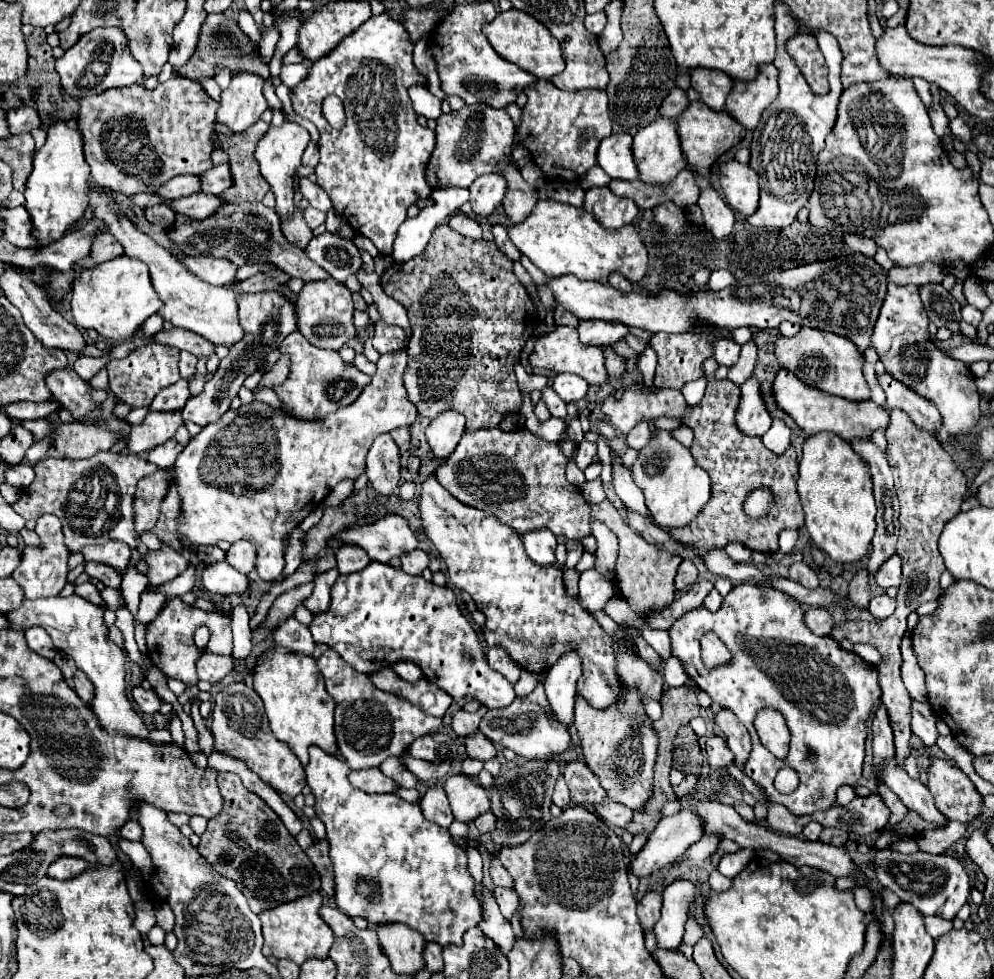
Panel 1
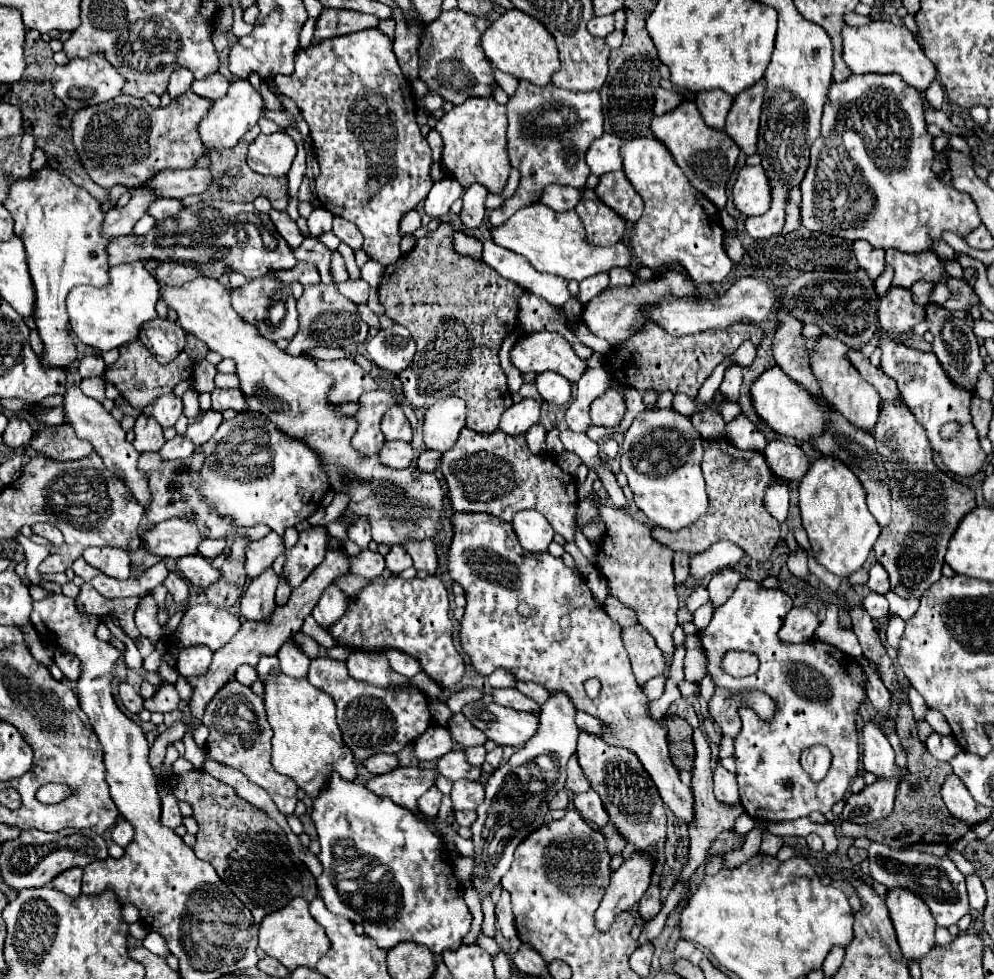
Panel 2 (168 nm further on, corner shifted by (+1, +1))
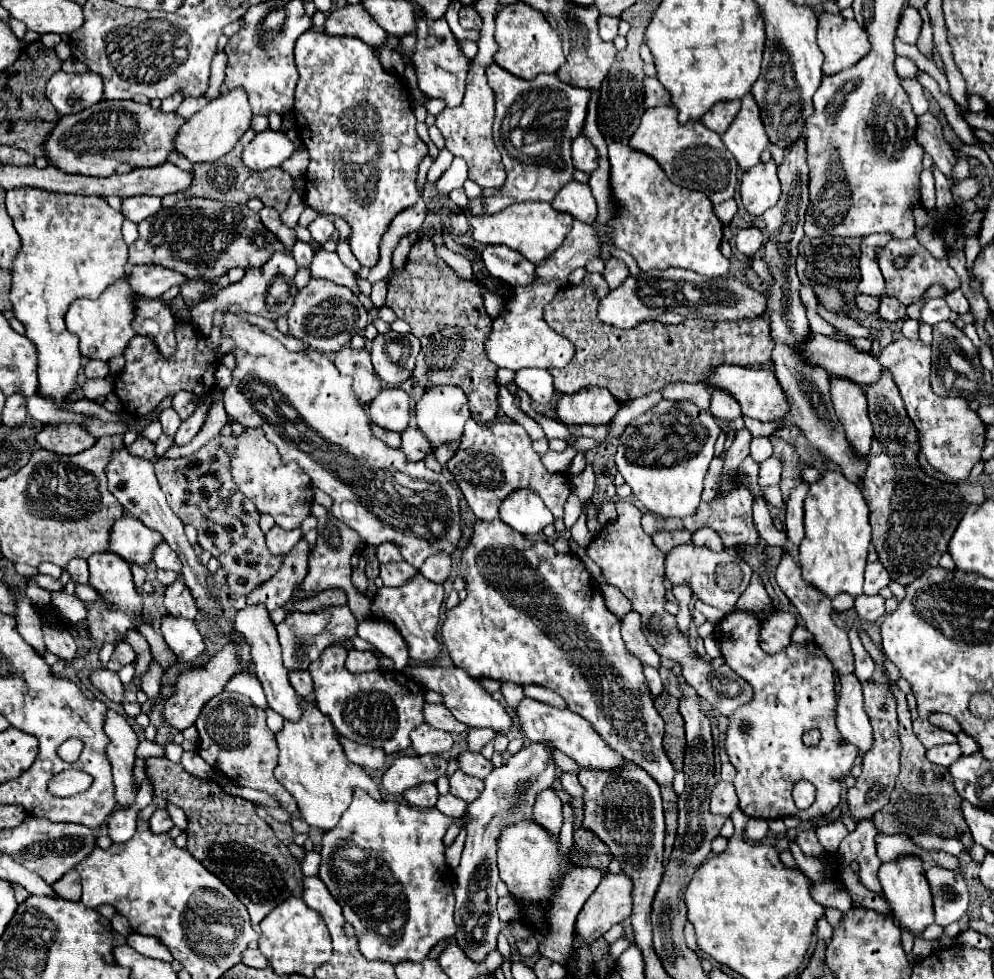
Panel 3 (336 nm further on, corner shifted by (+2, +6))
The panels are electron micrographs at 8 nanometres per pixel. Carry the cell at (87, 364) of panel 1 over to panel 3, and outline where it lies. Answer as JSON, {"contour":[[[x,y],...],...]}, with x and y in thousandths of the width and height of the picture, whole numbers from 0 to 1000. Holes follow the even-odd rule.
{"contour":[[[89,369],[85,375],[87,385],[107,385],[109,383],[109,371],[105,369]]]}

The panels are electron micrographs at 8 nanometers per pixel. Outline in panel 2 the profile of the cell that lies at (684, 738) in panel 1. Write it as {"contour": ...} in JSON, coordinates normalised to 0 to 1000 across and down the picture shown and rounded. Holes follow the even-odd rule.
{"contour":[[[671,731],[671,750],[673,750],[673,768],[675,776],[681,787],[695,787],[697,784],[697,756],[695,748],[697,744],[683,731]]]}

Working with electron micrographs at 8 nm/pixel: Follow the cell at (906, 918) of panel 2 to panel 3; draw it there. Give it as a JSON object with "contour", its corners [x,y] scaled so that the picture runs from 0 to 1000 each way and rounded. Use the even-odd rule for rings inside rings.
{"contour":[[[907,875],[897,882],[887,882],[883,890],[883,898],[887,902],[887,914],[895,924],[895,933],[903,939],[905,947],[915,951],[920,957],[928,955],[930,949],[940,943],[938,914],[936,914],[934,900],[930,896],[928,879],[924,875]]]}

